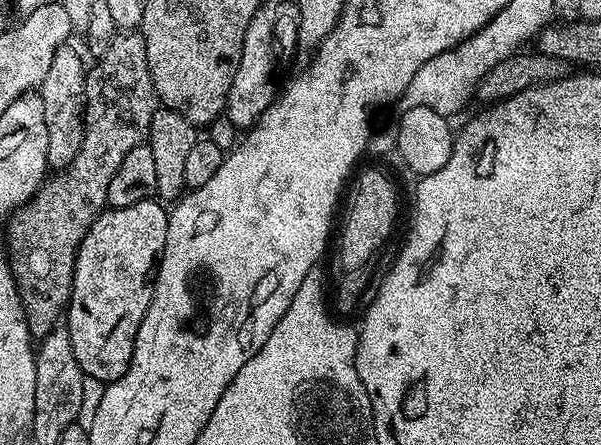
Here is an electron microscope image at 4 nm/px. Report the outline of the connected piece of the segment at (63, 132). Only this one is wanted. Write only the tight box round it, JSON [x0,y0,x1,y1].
[39,43,87,170]

